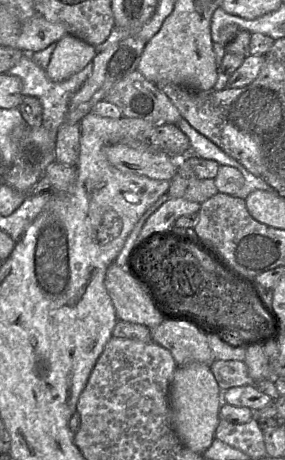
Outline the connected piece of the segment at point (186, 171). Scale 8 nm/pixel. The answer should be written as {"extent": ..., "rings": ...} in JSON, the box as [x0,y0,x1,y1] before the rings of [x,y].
{"extent":[170,156,218,204],"rings":[[[188,156],[179,160],[179,167],[170,180],[170,198],[182,198],[202,204],[218,193],[214,179],[201,179],[188,164]]]}

